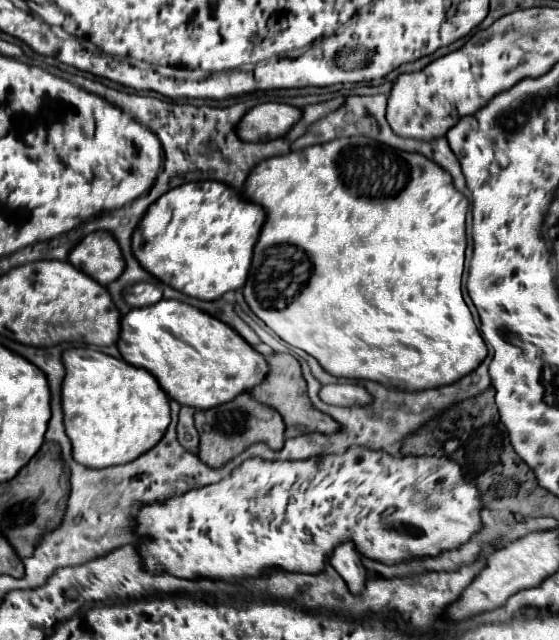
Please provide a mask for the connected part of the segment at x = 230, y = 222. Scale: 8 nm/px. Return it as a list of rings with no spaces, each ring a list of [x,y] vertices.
[[[217,181],[185,183],[149,207],[133,233],[133,255],[169,287],[205,301],[245,285],[265,211]]]

